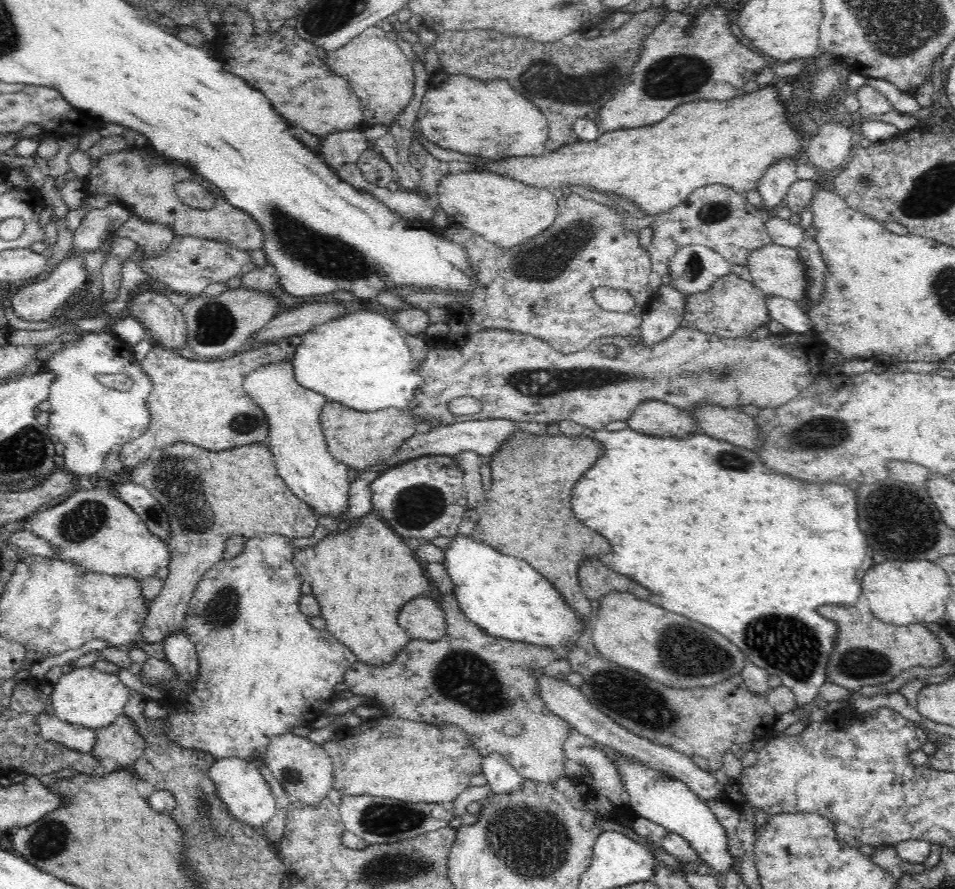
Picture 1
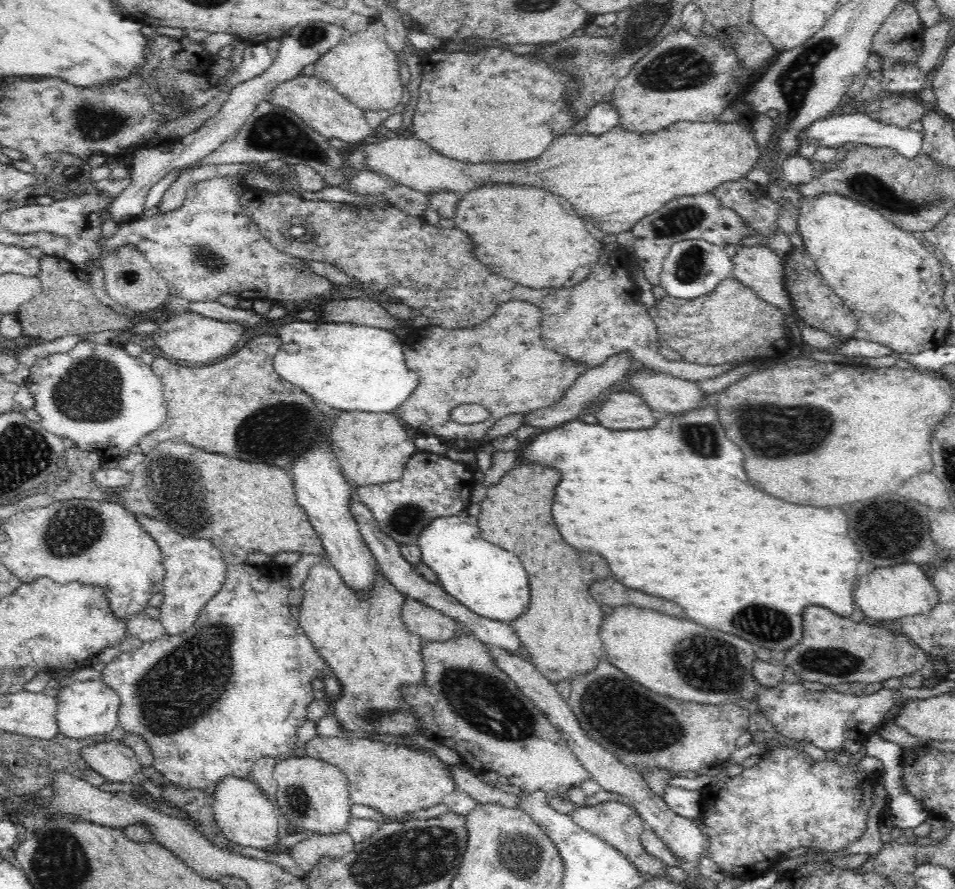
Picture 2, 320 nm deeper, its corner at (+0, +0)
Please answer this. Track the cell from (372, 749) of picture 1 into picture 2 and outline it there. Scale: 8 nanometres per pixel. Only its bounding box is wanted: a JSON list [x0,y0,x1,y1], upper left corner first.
[303,734,456,820]

